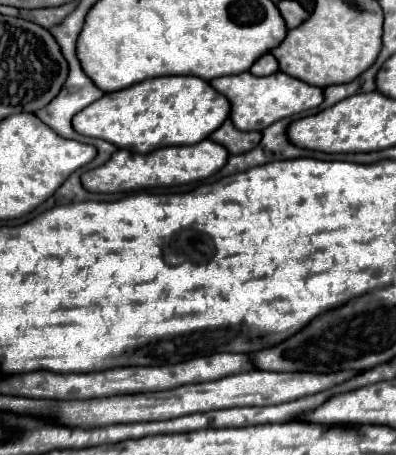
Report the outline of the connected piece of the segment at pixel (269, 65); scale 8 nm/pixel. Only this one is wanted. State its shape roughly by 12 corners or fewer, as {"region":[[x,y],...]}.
{"region":[[271,53],[257,59],[249,71],[253,75],[273,75],[279,69]]}

